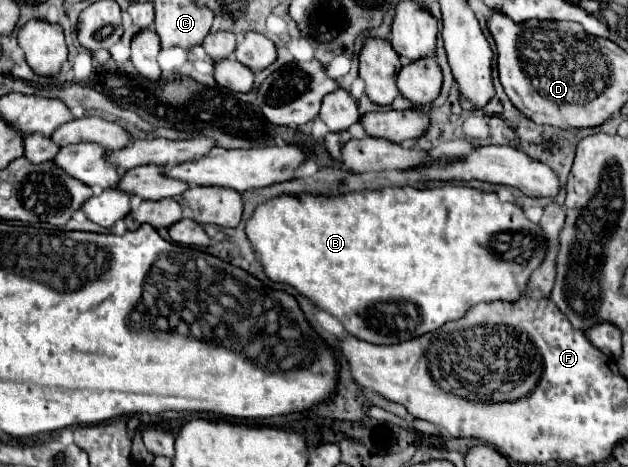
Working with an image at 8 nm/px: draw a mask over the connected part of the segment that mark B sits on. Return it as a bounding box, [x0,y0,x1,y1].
[246,184,546,344]

